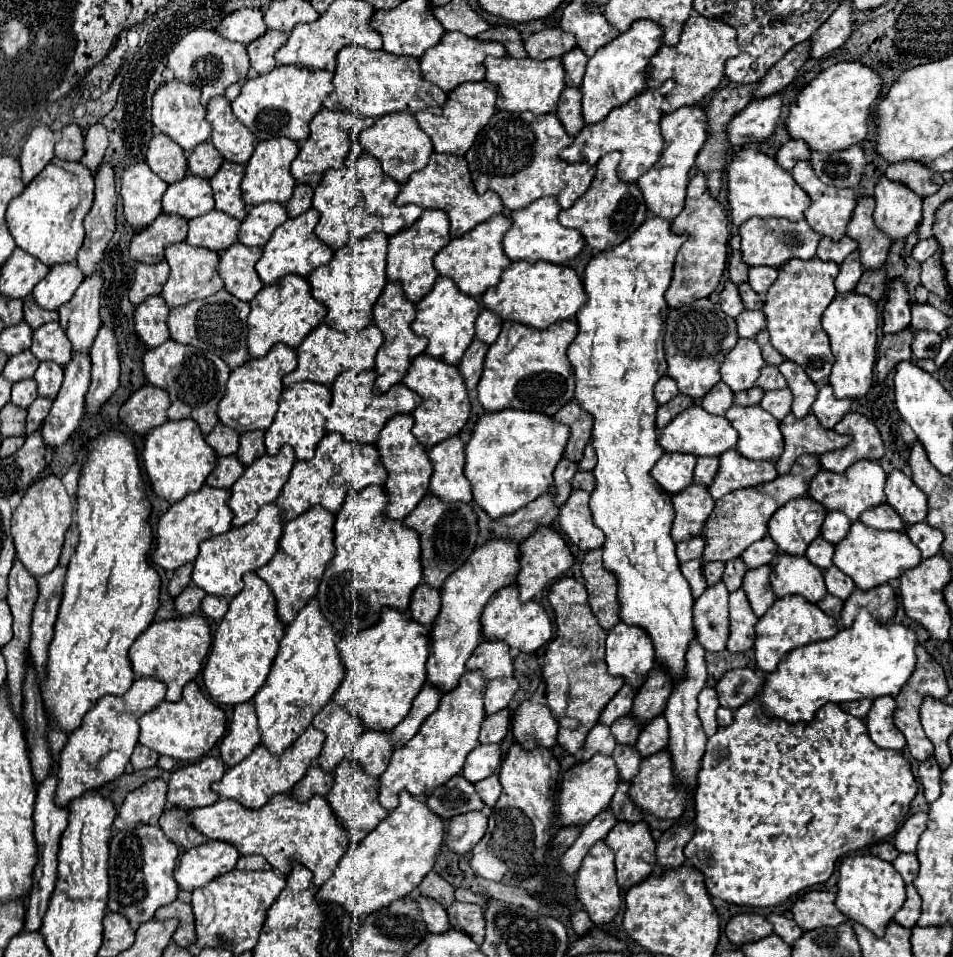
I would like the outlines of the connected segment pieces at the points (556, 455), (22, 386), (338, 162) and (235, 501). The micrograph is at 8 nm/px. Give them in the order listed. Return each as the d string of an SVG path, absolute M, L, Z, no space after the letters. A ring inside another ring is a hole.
M502 409L498 413L484 413L474 429L472 437L466 445L466 463L464 473L466 479L472 485L472 497L474 501L492 517L500 519L502 515L510 515L524 505L532 503L536 497L544 495L552 487L552 471L562 459L564 447L568 443L570 429L566 425L554 423L552 417L540 415L540 413L528 413L528 411L516 411L516 409Z
M26 379L26 381L18 381L12 385L12 403L22 407L22 409L28 409L32 405L32 401L38 397L36 393L36 383L32 379Z
M320 111L312 121L310 121L310 137L306 139L306 143L300 145L300 153L298 157L292 161L292 175L296 177L298 183L308 183L308 185L318 185L322 175L328 169L334 167L342 167L348 151L352 147L352 139L350 139L350 129L352 125L358 121L358 117L350 111Z
M290 445L282 447L278 451L278 455L270 457L270 455L264 455L260 457L258 461L254 461L252 465L246 467L244 475L232 485L230 489L230 499L228 499L228 507L232 509L234 513L234 519L232 519L232 527L240 527L240 525L246 525L252 521L252 509L260 509L262 505L266 503L272 503L276 501L276 497L280 495L284 483L288 481L288 473L292 471L292 465L294 465L294 449Z

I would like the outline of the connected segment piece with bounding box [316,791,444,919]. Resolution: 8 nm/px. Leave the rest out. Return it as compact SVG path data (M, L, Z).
M408 791L400 793L400 805L388 813L364 839L350 845L334 875L318 889L316 897L326 903L344 905L356 919L370 915L396 899L410 895L426 873L432 871L444 841L444 823L426 803L416 801Z

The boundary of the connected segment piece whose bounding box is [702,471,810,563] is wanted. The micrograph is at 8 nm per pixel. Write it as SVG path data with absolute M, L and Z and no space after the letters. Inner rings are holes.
M800 471L800 473L780 475L778 479L774 479L770 483L732 491L726 497L718 499L714 505L714 511L702 531L702 539L706 541L702 561L704 563L708 563L708 561L724 561L726 563L730 559L740 557L746 547L750 547L754 541L766 537L766 523L768 523L770 515L776 509L780 509L784 503L788 503L790 499L806 495L808 485L810 485L810 475L806 477Z

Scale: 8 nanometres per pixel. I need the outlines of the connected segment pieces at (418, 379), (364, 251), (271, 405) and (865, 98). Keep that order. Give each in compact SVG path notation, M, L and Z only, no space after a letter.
M420 353L412 361L402 383L406 383L406 387L410 387L414 393L422 397L422 405L412 413L414 417L412 433L426 451L438 445L440 441L460 433L460 429L466 425L470 415L470 399L468 399L468 391L458 367L444 365L442 361L436 361L430 355Z
M370 233L364 239L350 241L342 249L334 251L334 257L328 265L318 267L308 275L312 287L312 297L328 309L324 319L326 325L338 331L364 329L372 323L372 307L378 295L386 285L386 249L388 239L384 233Z
M274 345L266 357L250 359L246 365L234 369L226 383L226 393L218 403L218 419L222 425L236 429L238 433L268 429L278 411L278 399L282 395L282 377L296 369L296 351L286 345Z
M856 61L836 63L814 77L790 105L788 119L784 121L788 135L802 139L808 149L818 153L834 153L862 143L868 133L868 107L874 107L880 89L882 79L870 67Z

